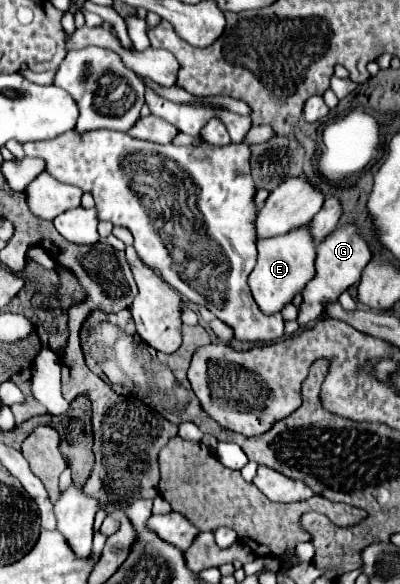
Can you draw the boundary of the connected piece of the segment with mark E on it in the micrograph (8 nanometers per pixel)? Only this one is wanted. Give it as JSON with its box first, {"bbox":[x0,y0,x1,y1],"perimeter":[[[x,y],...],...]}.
{"bbox":[248,225,316,313],"perimeter":[[[308,225],[292,229],[292,233],[284,233],[280,237],[258,241],[258,263],[248,277],[258,307],[264,313],[278,313],[286,303],[290,303],[292,297],[300,293],[304,285],[314,277],[314,259],[316,247]]]}

